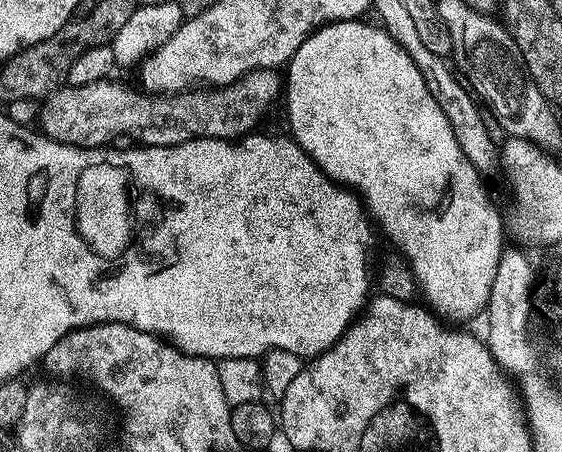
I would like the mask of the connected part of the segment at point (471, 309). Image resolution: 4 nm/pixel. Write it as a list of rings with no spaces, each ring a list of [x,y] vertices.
[[[356,20],[353,22],[331,22],[327,26],[322,26],[315,31],[297,48],[297,52],[291,57],[291,61],[285,67],[285,98],[287,94],[287,118],[291,121],[290,137],[295,143],[321,168],[325,177],[332,182],[350,188],[357,195],[363,204],[363,209],[367,211],[370,221],[375,222],[383,229],[383,234],[392,242],[394,249],[402,254],[410,266],[415,285],[422,301],[440,319],[451,324],[467,324],[475,313],[486,311],[489,292],[493,288],[493,276],[497,276],[497,264],[501,260],[505,243],[503,243],[503,218],[499,215],[499,210],[495,207],[495,202],[491,199],[491,194],[487,191],[484,175],[480,174],[477,168],[461,152],[461,144],[457,144],[457,136],[453,136],[453,128],[449,128],[449,120],[445,112],[441,112],[441,104],[433,100],[433,92],[425,84],[425,76],[413,64],[409,52],[389,36],[382,25],[374,24],[370,26],[367,20]]]

